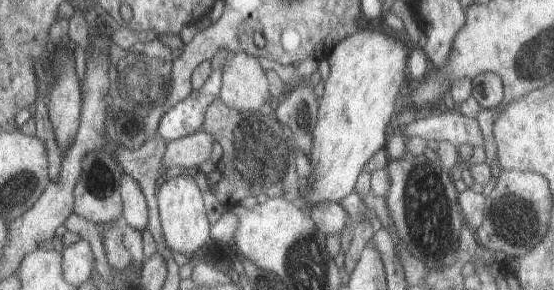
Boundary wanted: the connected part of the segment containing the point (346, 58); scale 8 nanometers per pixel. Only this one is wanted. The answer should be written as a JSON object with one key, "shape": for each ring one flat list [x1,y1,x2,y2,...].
{"shape":[[364,23,354,35,332,49,328,55,330,75,320,99,312,157,308,159,312,167,312,177,308,177,308,181,312,189,308,191,306,205,318,205,320,201,338,203,354,193,356,177,366,161,370,161,378,149,386,147,386,125,396,121,396,97,410,81,406,67,408,55,408,41,398,41,384,31,376,31,370,23]]}

